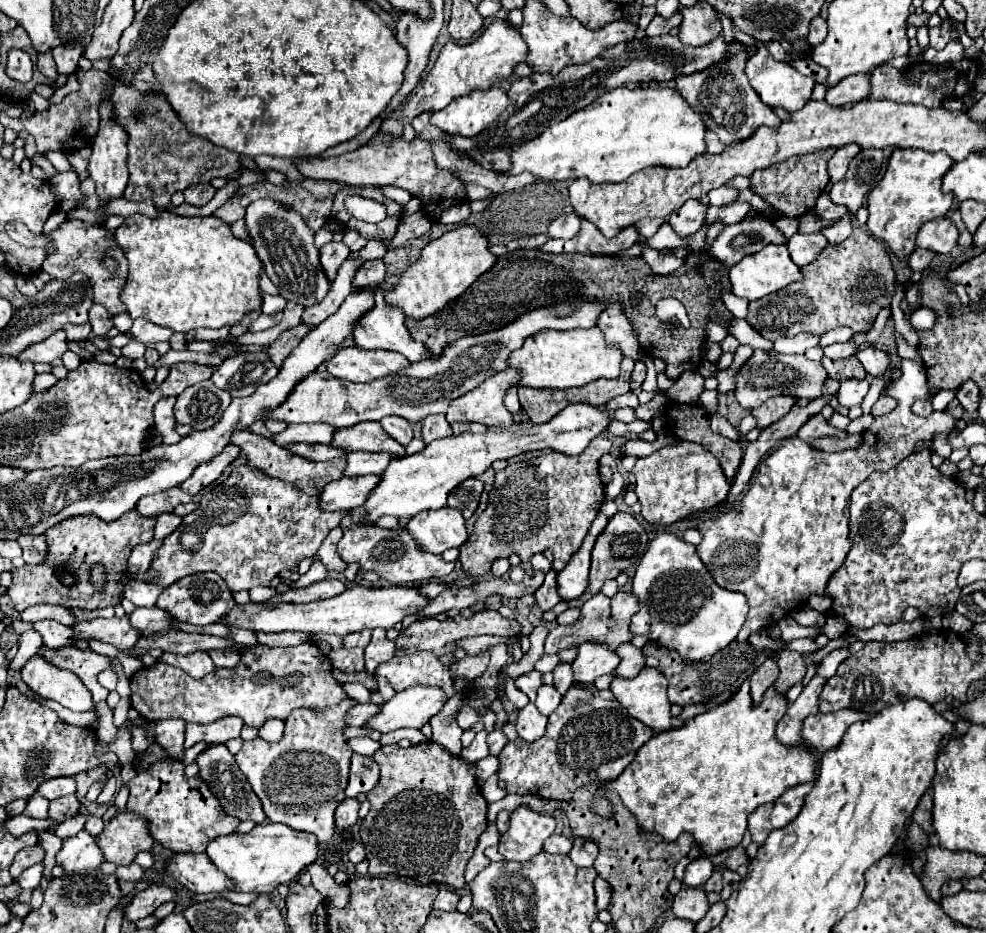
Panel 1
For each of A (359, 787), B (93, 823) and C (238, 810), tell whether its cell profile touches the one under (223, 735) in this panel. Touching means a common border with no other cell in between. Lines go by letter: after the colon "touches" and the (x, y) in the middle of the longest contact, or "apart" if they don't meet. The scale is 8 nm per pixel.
A: apart
B: apart
C: touches (216, 744)

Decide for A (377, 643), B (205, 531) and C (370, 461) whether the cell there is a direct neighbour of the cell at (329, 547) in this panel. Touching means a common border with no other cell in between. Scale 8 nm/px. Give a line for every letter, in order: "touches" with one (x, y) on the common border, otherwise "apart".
A: apart
B: touches (324, 539)
C: apart

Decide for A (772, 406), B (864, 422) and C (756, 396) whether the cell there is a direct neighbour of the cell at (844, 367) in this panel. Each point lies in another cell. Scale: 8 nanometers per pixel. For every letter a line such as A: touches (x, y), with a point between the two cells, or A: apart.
A: apart
B: apart
C: touches (825, 369)

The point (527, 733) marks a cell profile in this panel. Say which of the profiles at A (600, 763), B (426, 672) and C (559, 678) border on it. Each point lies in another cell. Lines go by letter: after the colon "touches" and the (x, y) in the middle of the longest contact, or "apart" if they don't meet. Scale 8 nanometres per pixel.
A: touches (539, 737)
B: apart
C: apart

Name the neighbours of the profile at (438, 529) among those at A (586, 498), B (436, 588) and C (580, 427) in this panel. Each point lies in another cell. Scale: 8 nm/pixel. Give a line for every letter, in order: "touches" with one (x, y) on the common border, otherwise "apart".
A: touches (466, 542)
B: apart
C: touches (428, 509)

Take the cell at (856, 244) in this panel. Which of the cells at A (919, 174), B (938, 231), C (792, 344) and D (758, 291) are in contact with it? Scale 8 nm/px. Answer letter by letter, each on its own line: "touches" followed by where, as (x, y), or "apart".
A: touches (877, 238)
B: apart
C: touches (796, 334)
D: touches (780, 288)

